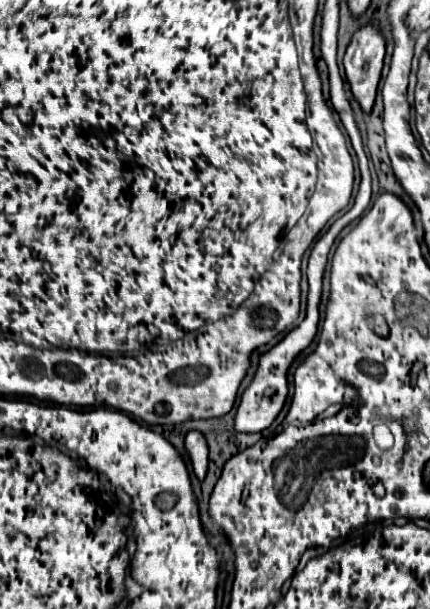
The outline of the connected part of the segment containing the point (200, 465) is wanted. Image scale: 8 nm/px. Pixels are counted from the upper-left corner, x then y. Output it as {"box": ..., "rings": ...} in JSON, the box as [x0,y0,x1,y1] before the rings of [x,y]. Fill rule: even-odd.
{"box":[186,429,208,481],"rings":[[[196,429],[190,431],[186,435],[186,449],[190,453],[194,473],[202,481],[206,477],[206,471],[208,471],[208,443],[206,443],[206,437]]]}

